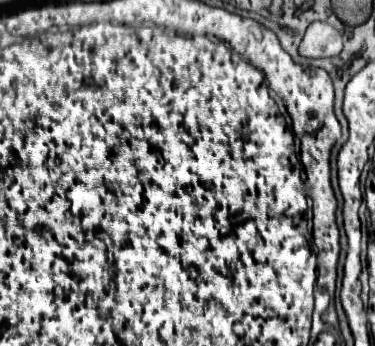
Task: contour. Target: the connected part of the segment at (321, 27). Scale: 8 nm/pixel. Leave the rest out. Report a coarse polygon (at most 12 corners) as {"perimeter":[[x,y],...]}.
{"perimeter":[[326,23],[308,25],[300,43],[304,57],[334,57],[342,33]]}

